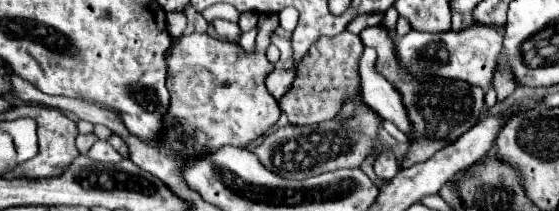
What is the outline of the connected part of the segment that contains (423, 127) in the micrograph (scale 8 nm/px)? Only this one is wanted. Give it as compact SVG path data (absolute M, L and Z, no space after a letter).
M385 26L365 28L359 34L359 38L365 48L377 50L377 56L379 56L377 70L387 78L387 82L391 82L391 86L395 86L395 90L403 98L403 104L409 110L407 114L411 118L413 138L409 142L409 150L403 156L403 168L431 158L437 150L443 150L443 146L449 146L451 142L455 142L455 138L459 138L461 134L465 134L479 122L479 116L483 110L483 90L481 88L475 88L459 80L447 80L447 78L427 80L427 82L411 78L411 74L407 74L407 70L399 66L399 58L395 58L395 40L389 36L389 30Z

